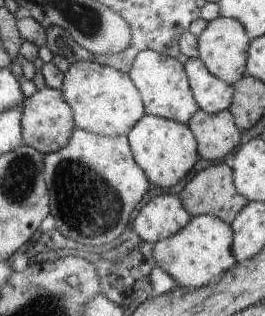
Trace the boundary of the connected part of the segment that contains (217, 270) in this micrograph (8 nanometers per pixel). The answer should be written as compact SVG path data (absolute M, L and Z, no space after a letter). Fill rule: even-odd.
M211 215L191 217L189 224L177 234L154 243L155 262L175 280L179 287L197 289L213 282L235 266L232 251L233 230L221 218Z

